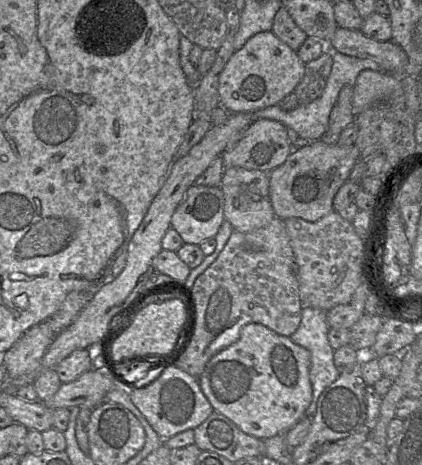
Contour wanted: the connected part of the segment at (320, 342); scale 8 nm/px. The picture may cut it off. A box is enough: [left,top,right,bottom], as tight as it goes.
[289,308,340,420]

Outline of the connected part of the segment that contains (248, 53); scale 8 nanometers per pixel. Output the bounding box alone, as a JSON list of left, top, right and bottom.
[219,31,305,113]

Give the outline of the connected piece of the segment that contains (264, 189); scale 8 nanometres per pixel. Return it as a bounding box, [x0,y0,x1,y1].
[221,167,276,232]

